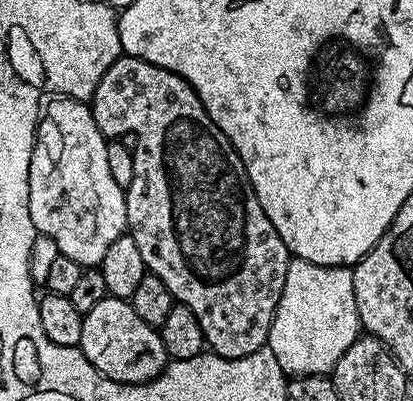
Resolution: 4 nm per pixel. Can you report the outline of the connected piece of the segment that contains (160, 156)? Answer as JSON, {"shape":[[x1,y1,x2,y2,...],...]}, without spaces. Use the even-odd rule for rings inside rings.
{"shape":[[122,56,115,60,115,64,111,64,111,68,107,68,107,72,103,72,103,80,99,80,99,88,95,88,91,99,91,109,95,124,106,139,121,138,125,136,123,134,129,133,137,136,139,142,137,146,135,145,135,150,140,159,141,156,143,158,139,164,142,175,153,174,156,170,161,174,173,173,173,178,169,178,165,182,165,195,161,195,157,190,151,191,149,206,143,207,142,210,137,210,136,189,125,190,127,230,133,235,135,244,139,244,139,253,143,256,148,273,159,276,159,280,163,280,163,284,167,284,167,288,173,293,174,299,180,305,191,308,191,312,195,312,195,316,199,320,199,328,203,328,205,345,212,353,218,354,223,360,235,360,239,356,251,356,251,352,262,349,269,341,271,324,275,320,275,312,279,308,279,296,283,296,283,284,287,280,287,268,291,261,291,255,287,244,283,244,279,232,275,232,275,224,271,224,271,220,267,220,267,212,263,212,263,208,259,208,259,200,255,196,253,185,249,182,247,172,243,168,243,160,239,160,239,156,233,145,227,140,227,136,223,136,223,132,217,127,215,120,211,120,211,116,207,112,207,108,203,108,199,96,178,74,172,74,169,70,159,68,150,62,144,62,142,58]]}

